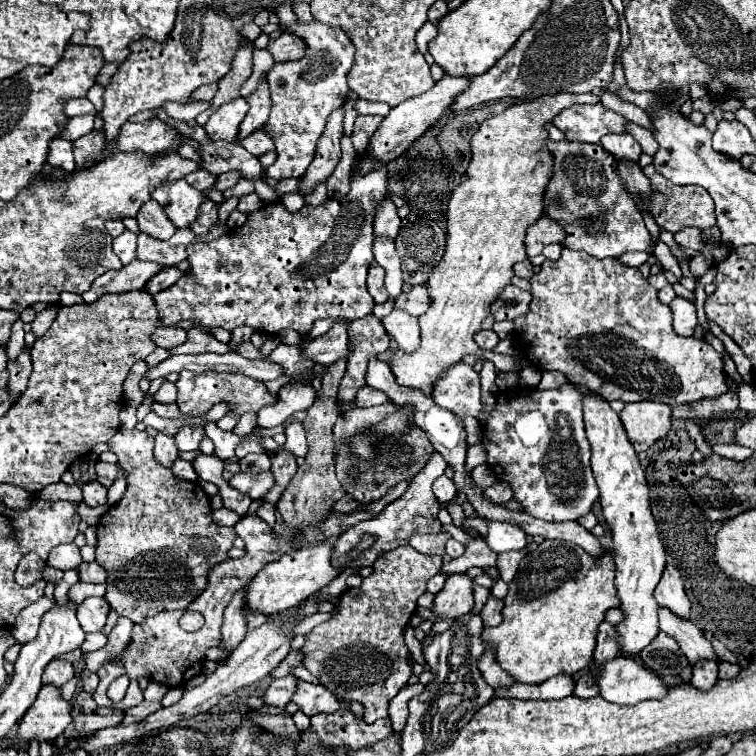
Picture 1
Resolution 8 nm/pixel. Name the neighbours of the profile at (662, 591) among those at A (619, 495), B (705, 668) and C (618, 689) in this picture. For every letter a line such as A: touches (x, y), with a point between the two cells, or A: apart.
A: touches (656, 587)
B: apart
C: apart

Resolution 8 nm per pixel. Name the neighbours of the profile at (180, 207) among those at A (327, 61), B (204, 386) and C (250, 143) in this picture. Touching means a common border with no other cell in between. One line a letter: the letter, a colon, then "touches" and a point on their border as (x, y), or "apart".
A: apart
B: apart
C: apart

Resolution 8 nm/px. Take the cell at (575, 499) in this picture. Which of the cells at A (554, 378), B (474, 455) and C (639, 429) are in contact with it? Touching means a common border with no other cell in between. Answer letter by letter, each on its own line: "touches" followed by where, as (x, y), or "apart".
A: touches (552, 387)
B: touches (485, 449)
C: apart

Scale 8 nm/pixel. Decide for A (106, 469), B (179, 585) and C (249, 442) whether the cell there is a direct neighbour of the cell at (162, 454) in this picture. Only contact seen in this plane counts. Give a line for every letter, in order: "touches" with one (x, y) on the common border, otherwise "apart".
A: apart
B: touches (156, 459)
C: apart

